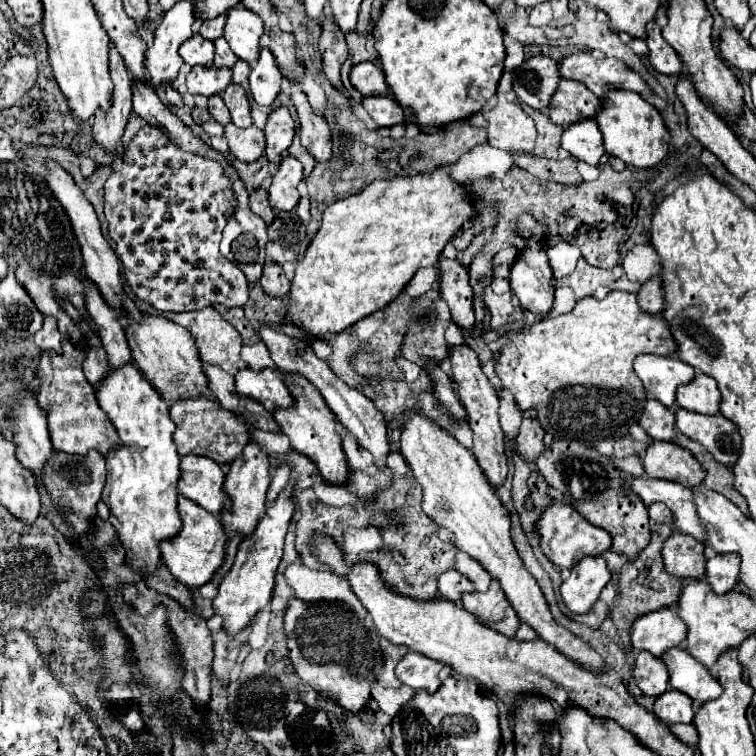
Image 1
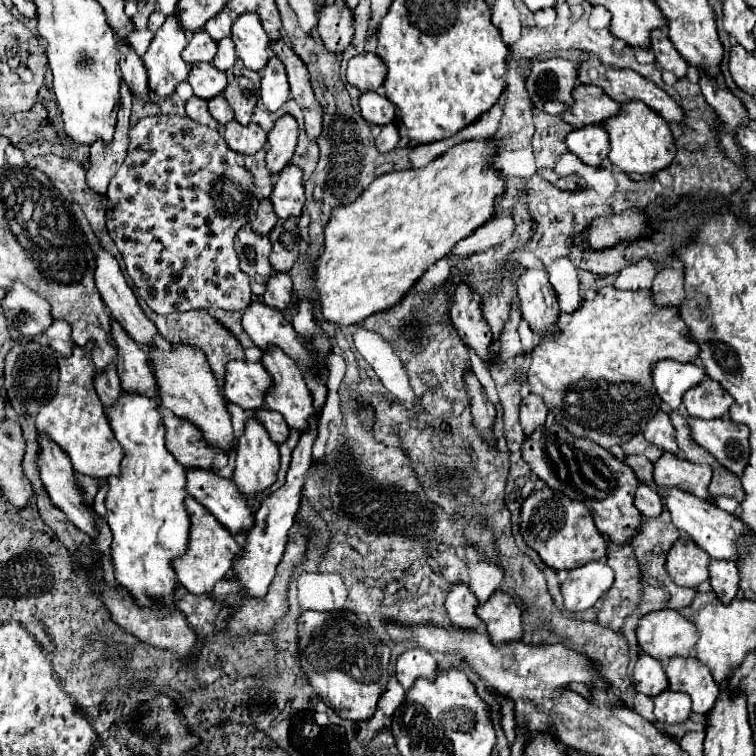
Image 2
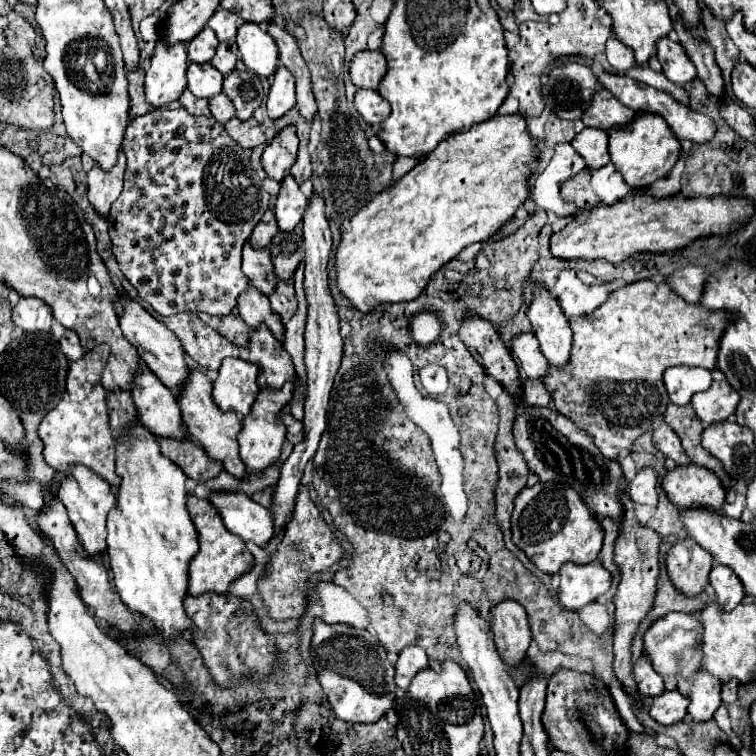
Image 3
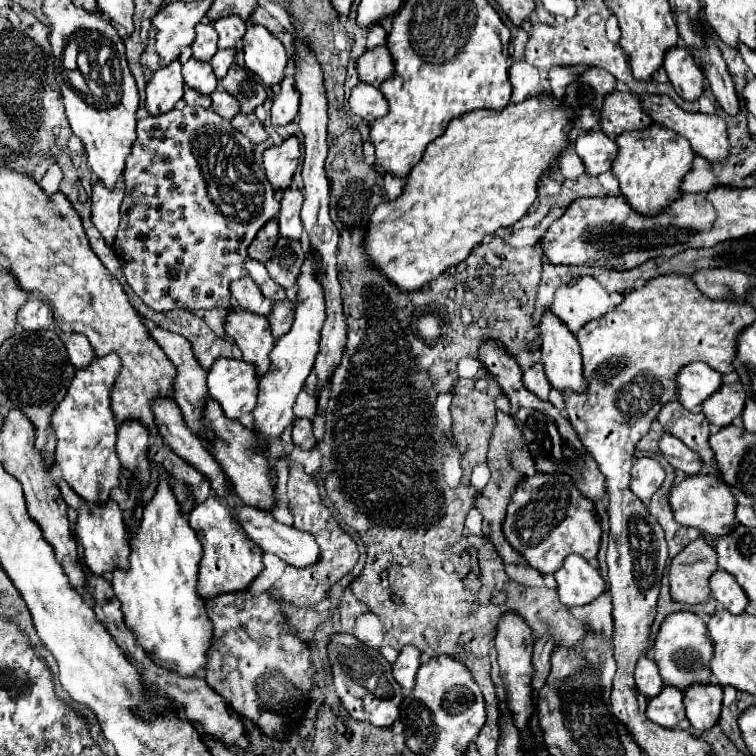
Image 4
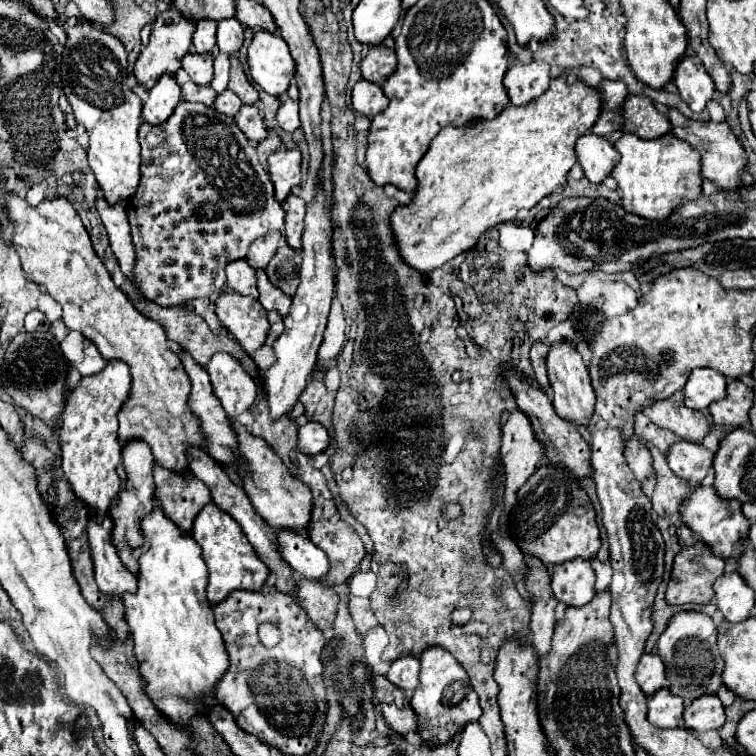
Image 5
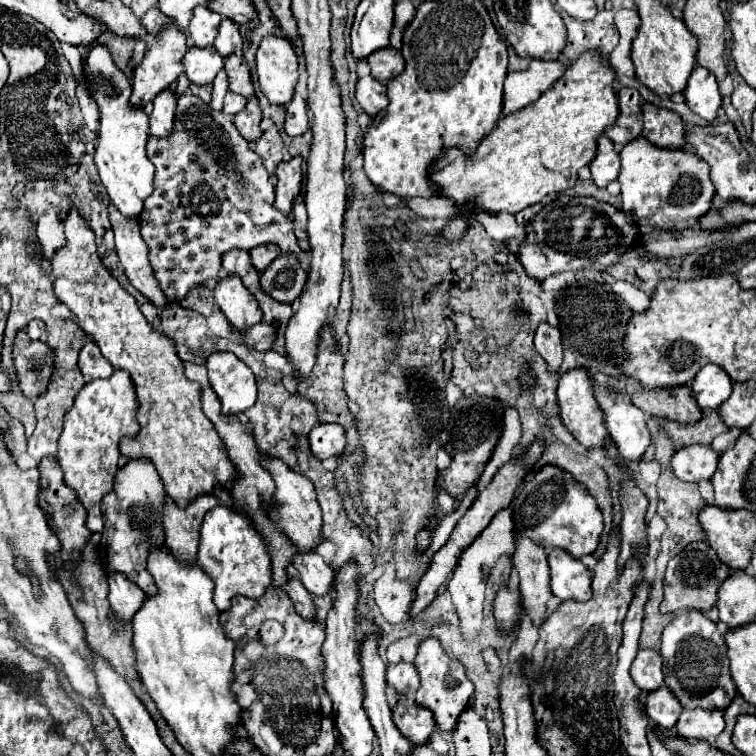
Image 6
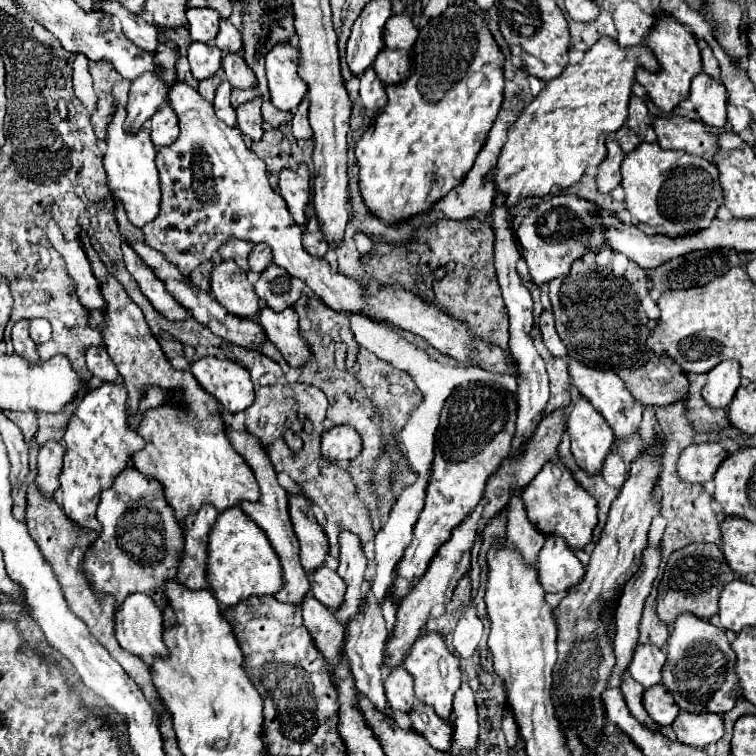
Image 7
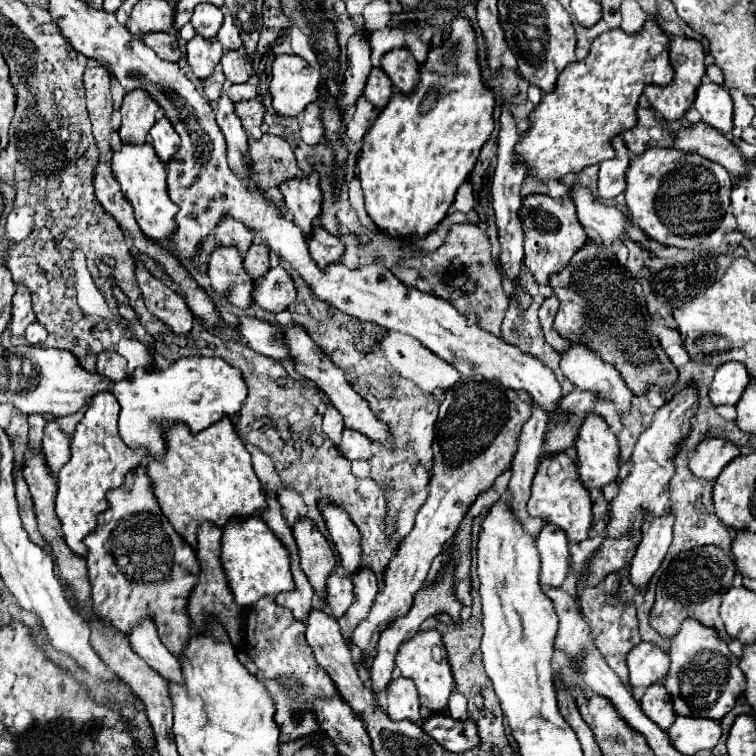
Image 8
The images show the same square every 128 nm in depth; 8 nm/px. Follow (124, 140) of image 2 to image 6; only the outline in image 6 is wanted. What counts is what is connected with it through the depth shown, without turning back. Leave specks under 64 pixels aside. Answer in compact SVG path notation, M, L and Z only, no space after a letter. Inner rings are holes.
M110 206L110 222L116 236L116 252L130 284L140 290L154 306L166 308L168 298L160 290L160 284L156 284L156 276L148 262L148 246L140 236L138 220L126 218L114 206Z

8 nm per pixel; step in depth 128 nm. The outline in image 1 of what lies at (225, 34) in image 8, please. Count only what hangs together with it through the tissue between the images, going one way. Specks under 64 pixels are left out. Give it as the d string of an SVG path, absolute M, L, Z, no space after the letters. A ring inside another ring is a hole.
M226 14L214 18L214 20L206 20L202 22L202 28L200 28L200 34L206 38L206 40L216 40L224 34L224 24L226 24Z

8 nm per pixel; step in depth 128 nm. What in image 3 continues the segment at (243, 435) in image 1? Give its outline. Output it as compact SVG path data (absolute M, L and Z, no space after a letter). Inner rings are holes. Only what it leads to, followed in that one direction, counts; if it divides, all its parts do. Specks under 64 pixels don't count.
M158 438L158 444L160 444L160 452L166 458L170 458L174 464L178 464L182 472L196 482L212 480L222 472L222 464L210 460L204 448L200 448L190 438L184 442L174 438Z

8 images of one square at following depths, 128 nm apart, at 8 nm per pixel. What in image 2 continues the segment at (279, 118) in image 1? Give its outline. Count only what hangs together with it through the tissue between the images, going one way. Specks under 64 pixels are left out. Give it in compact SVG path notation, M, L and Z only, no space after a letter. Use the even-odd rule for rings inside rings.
M286 114L268 132L266 166L272 174L280 172L292 160L296 144L298 144L298 124L292 116ZM288 164L278 174L278 184L274 186L274 192L270 196L276 216L280 220L286 220L290 216L300 218L304 208L304 186L302 186L302 170L294 164Z

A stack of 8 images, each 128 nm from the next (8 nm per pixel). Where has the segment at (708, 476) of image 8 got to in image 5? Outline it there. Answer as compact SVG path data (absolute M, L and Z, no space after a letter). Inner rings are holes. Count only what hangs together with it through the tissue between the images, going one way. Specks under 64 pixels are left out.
M678 442L668 452L668 466L676 476L692 484L700 484L712 466L714 454L702 444Z

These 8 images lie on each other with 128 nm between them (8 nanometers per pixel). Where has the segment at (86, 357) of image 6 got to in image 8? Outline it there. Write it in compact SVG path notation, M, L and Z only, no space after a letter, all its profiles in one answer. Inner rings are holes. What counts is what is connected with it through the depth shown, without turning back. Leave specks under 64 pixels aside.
M108 350L108 352L100 352L98 354L98 374L120 382L124 380L130 372L126 368L126 360L116 352L116 350Z

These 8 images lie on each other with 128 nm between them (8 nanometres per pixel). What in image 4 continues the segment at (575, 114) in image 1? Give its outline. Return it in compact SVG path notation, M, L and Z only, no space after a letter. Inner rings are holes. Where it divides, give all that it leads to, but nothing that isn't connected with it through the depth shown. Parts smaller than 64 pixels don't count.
M612 92L604 98L602 108L602 132L622 134L628 130L644 130L652 124L652 118L642 110L640 98L632 92Z

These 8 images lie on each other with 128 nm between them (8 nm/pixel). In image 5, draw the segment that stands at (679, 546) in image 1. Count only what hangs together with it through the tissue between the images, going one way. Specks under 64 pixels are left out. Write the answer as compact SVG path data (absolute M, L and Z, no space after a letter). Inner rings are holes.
M696 542L694 546L684 548L682 552L676 554L674 558L674 568L672 568L672 578L668 582L666 590L666 602L668 604L708 604L714 598L712 584L716 578L724 574L724 560L720 556L714 556L708 544Z

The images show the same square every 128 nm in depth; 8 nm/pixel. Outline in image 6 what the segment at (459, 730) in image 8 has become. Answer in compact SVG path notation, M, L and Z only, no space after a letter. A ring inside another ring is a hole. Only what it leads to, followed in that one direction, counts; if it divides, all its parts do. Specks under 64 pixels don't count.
M404 696L398 698L398 706L394 710L394 722L398 730L414 744L428 744L436 728L432 712Z

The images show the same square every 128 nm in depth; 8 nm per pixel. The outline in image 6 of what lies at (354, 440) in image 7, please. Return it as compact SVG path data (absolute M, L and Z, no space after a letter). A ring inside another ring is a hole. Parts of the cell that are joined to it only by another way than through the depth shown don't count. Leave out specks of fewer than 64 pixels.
M318 424L310 432L310 448L318 460L342 456L346 450L346 432L340 424Z

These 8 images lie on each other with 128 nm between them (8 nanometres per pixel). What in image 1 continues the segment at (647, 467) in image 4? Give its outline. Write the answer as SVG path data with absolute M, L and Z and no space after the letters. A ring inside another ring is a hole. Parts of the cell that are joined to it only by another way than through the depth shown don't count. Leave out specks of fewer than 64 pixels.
M660 502L648 506L648 516L650 516L654 522L658 522L658 524L662 524L662 522L672 522L672 512L670 512L664 504L660 504Z

